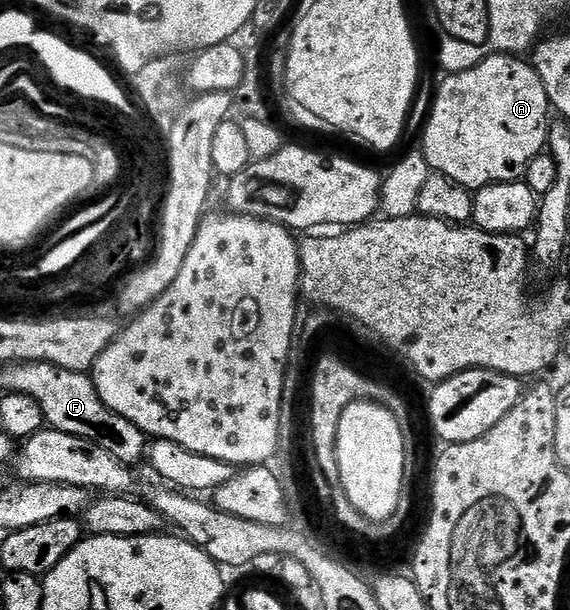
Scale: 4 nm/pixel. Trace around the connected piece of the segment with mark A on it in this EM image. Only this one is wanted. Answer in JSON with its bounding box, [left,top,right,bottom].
[420,54,552,190]

